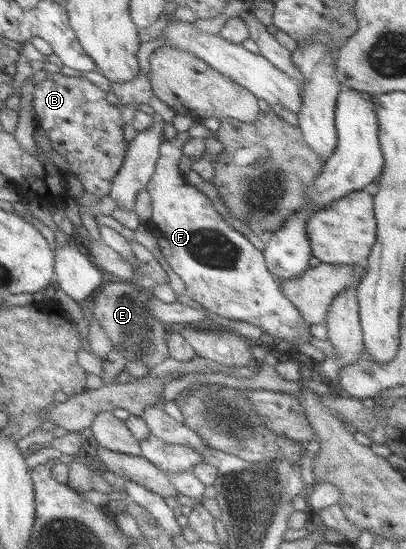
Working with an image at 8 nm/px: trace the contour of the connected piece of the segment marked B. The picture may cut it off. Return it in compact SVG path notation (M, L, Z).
M60 73L47 74L42 82L34 85L31 105L34 111L34 123L47 135L51 149L57 155L65 157L69 165L68 174L79 181L83 186L83 192L91 193L99 198L108 195L111 179L117 175L126 147L120 111L105 101L105 92L80 76L66 77Z

